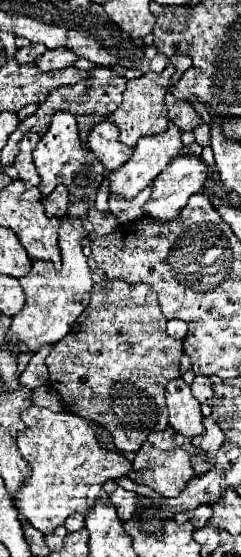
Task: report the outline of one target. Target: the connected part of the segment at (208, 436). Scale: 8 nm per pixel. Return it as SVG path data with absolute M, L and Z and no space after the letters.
M203 418L203 426L205 426L205 432L193 438L193 446L201 448L197 460L193 460L193 468L197 474L211 470L215 454L217 454L219 446L223 444L223 432L213 418Z

